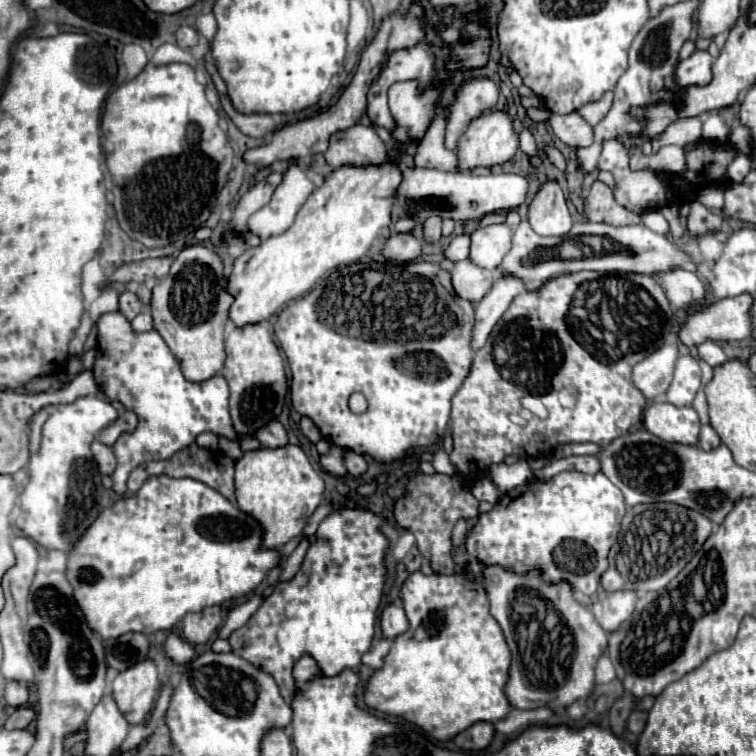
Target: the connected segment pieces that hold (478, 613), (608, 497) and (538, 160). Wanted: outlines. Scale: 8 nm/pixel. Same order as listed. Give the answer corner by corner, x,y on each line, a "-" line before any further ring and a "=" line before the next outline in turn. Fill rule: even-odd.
413,572
405,580
401,596
411,626
393,640
385,666
371,676
365,690
367,706
403,716
437,740
453,738
481,720
493,724
503,720
513,710
505,696
511,650
489,612
483,584
463,574
425,576
-
419,626
429,630
429,638
413,638
=
559,472
547,482
535,480
525,488
507,492
491,512
481,514
467,536
467,550
487,566
501,564
515,572
541,568
547,582
567,580
577,592
591,596
597,592
599,578
609,566
607,554
619,534
619,522
625,512
627,506
623,502
623,492
603,472
=
523,128
523,132
521,132
521,150
529,156
531,166
535,166
535,168
541,168
543,166
543,158
539,154
539,146
537,146
533,134
527,128

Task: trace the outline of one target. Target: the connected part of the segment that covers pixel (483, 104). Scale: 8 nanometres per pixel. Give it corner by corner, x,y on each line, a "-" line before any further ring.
489,78
463,82
451,106
451,118
447,122
447,136
445,136
447,148
455,150
457,138
465,132
467,124
485,110
493,108
497,104
497,96
499,96
499,88

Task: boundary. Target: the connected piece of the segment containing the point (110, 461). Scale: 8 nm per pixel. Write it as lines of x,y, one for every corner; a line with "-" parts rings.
95,440
93,446
91,446
91,450
93,450
93,456
95,456
97,464
99,464
99,470
103,474
113,474
113,470
115,470
113,448
107,446
107,444
103,444
103,442
99,442
99,440

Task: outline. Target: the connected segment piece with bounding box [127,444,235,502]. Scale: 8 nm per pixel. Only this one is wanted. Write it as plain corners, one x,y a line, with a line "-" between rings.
191,444
187,448
183,448
181,452
177,452
175,456
171,456
169,460
157,460
157,462
145,462
141,466
137,466
129,480
127,480
127,488
129,492
137,492
139,486
149,478
149,476
155,476
155,474
165,474
165,476
173,476
173,478
193,478
193,480
201,480
205,482
207,486
219,490
227,500
235,502
235,488
233,488
233,466
235,462
231,458
227,458
225,454
221,452
211,452
211,450
203,450
199,448
197,444

